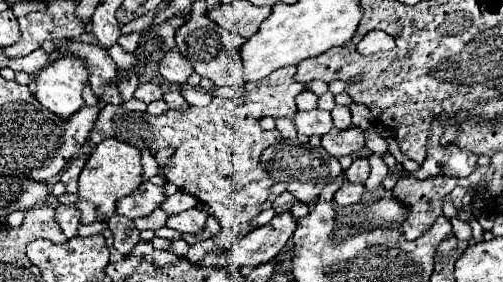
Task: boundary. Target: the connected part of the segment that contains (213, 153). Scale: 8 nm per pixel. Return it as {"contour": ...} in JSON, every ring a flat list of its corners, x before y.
{"contour":[[281,67,279,71,271,73,269,77,261,79,257,83,247,83,243,97,239,97,239,103,237,103,237,99,213,97,207,107,187,105,187,107,181,107,181,109,169,109,163,115,149,115,147,111,145,113,135,113,135,111,127,111,121,105,105,105,101,109,93,131,89,133,89,139,93,143,101,143,107,137,115,137,123,143,129,143,129,145,137,147,137,149,149,149,151,153,157,153,163,147,173,147,175,149,173,159,159,173,167,177,167,183,177,185,181,191,191,193,201,203,205,203,213,209,213,215,221,225,221,233,217,235,215,243,195,243,195,245,191,245,191,249,187,253,191,263,199,263,199,259,205,253,225,251,231,245,235,245,245,233,251,231,249,221,259,213,257,207,263,201,269,199,269,187,273,185,273,181,269,179,269,175,259,165,259,155,267,145,279,143,281,134,279,131,263,131,259,121,261,117,291,117,297,111,295,95,303,90,308,90,308,88,303,83,297,83,293,79,293,75,295,75,295,67]]}

